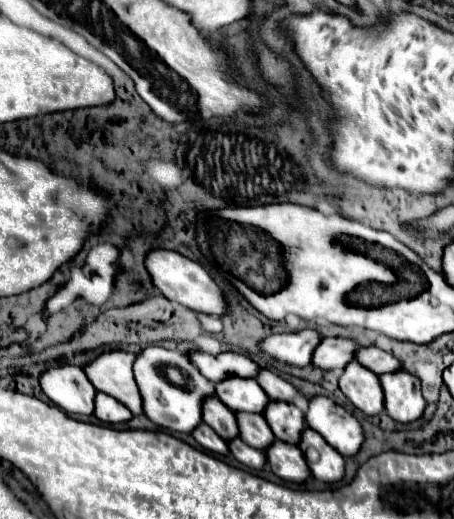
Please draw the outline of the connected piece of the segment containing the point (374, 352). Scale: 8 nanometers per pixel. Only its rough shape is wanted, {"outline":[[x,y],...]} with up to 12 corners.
{"outline":[[376,346],[360,348],[356,360],[374,374],[402,370],[398,358]]}

